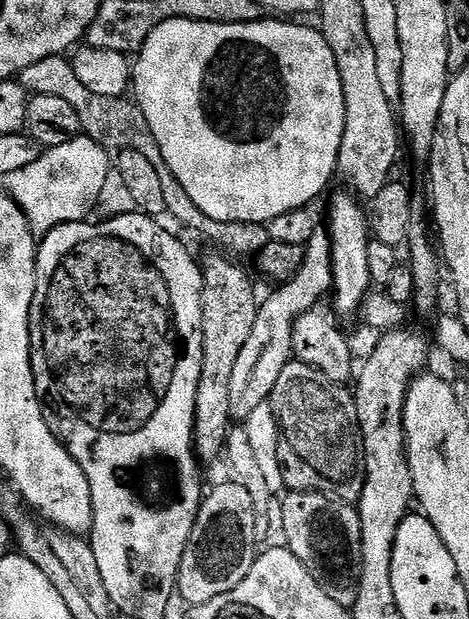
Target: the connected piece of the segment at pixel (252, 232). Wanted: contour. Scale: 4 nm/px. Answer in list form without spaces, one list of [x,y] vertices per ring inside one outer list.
[[[66,55],[45,58],[41,62],[37,62],[35,66],[29,66],[27,70],[20,72],[17,79],[28,93],[53,94],[53,98],[62,98],[64,102],[69,102],[69,106],[73,106],[73,110],[77,110],[77,118],[83,127],[82,135],[86,136],[88,140],[97,142],[102,148],[108,150],[132,148],[146,157],[150,165],[157,170],[158,177],[161,178],[162,193],[165,194],[165,206],[167,207],[166,215],[172,216],[177,223],[184,224],[185,227],[192,228],[193,231],[200,232],[203,236],[208,236],[213,243],[220,244],[224,248],[220,248],[224,253],[234,254],[236,257],[254,257],[269,243],[264,225],[246,224],[245,222],[236,224],[217,222],[213,218],[201,214],[201,210],[197,210],[197,206],[193,206],[193,198],[189,198],[189,194],[185,194],[181,182],[177,182],[177,178],[173,178],[173,170],[169,170],[165,158],[161,158],[161,146],[157,146],[157,138],[153,138],[153,134],[149,130],[149,122],[145,122],[145,114],[134,99],[123,96],[101,98],[101,94],[93,94],[93,90],[89,90],[78,80],[71,61]]]

